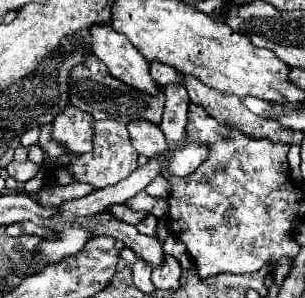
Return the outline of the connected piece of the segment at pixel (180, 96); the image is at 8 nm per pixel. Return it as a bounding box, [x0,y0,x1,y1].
[161,82,189,144]

